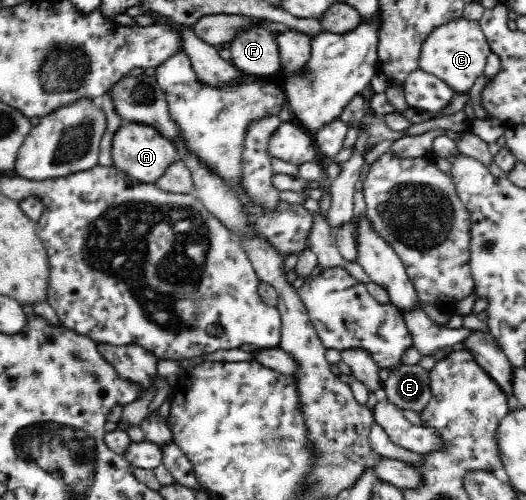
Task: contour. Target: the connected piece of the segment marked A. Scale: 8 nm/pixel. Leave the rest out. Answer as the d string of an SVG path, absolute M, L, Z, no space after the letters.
M131 123L127 128L120 127L112 141L113 167L126 172L131 178L147 184L155 184L171 164L179 161L179 153L172 141L167 140L152 126Z

